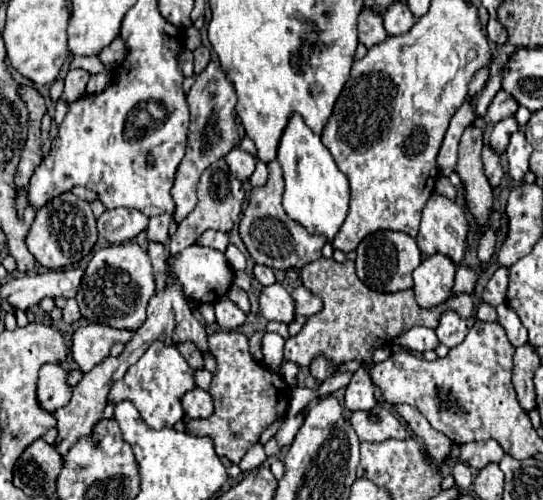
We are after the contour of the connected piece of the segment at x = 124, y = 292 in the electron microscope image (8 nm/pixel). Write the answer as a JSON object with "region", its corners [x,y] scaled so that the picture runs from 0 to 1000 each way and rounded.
{"region":[[[254,486],[199,490],[180,498],[151,554],[140,602],[147,610],[151,634],[169,646],[188,646],[214,658],[250,662],[269,638],[269,614],[284,590],[284,550],[273,506],[258,498]]]}

